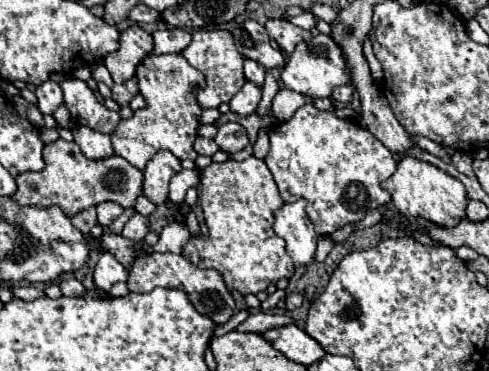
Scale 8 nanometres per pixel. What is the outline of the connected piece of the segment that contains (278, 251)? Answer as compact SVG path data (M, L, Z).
M249 156L241 162L213 162L201 178L201 208L209 236L191 238L183 256L199 268L215 268L223 274L231 290L257 294L279 278L293 274L293 262L285 250L285 242L273 232L273 214L283 206L277 184L263 160Z

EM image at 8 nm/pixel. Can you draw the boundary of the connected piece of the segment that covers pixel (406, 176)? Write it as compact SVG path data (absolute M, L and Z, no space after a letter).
M405 156L397 164L397 172L391 178L387 178L381 184L381 188L393 196L393 206L401 214L405 214L409 220L415 220L417 216L421 216L425 220L431 220L439 226L449 228L449 226L457 226L461 218L465 218L465 208L469 200L467 200L463 182L459 182L457 178L439 170L437 166L423 162L415 156Z

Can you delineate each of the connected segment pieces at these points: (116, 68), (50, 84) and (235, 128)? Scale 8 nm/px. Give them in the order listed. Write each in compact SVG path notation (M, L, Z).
M139 26L121 32L119 50L105 56L105 66L115 84L123 84L135 76L137 64L153 52L153 36Z
M47 80L41 86L37 86L35 94L37 94L37 106L43 114L53 114L63 104L61 86L53 80Z
M227 122L227 124L219 126L215 142L225 152L239 152L249 144L245 128L241 124L235 124L235 122Z

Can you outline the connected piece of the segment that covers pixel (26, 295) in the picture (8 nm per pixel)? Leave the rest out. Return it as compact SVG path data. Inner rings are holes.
M34 286L11 288L13 296L15 298L21 298L21 300L35 300L35 298L41 298L43 296L43 290L36 289Z

